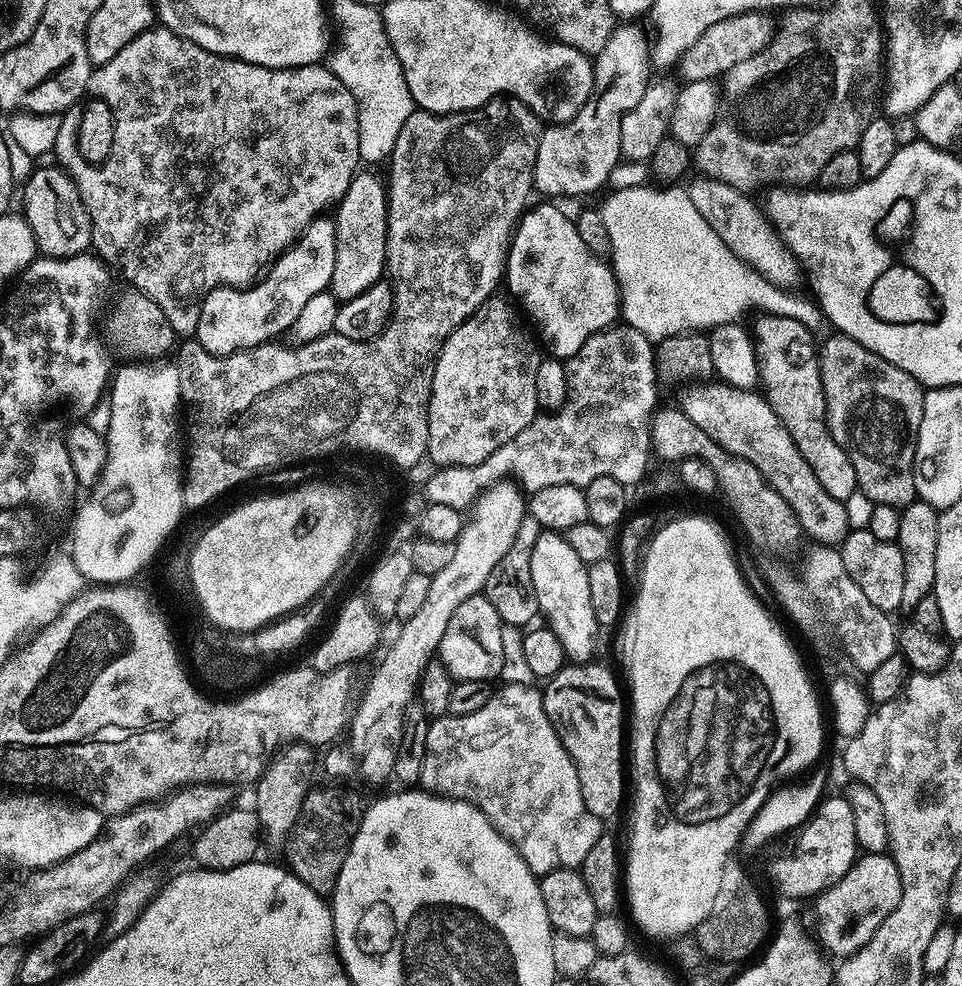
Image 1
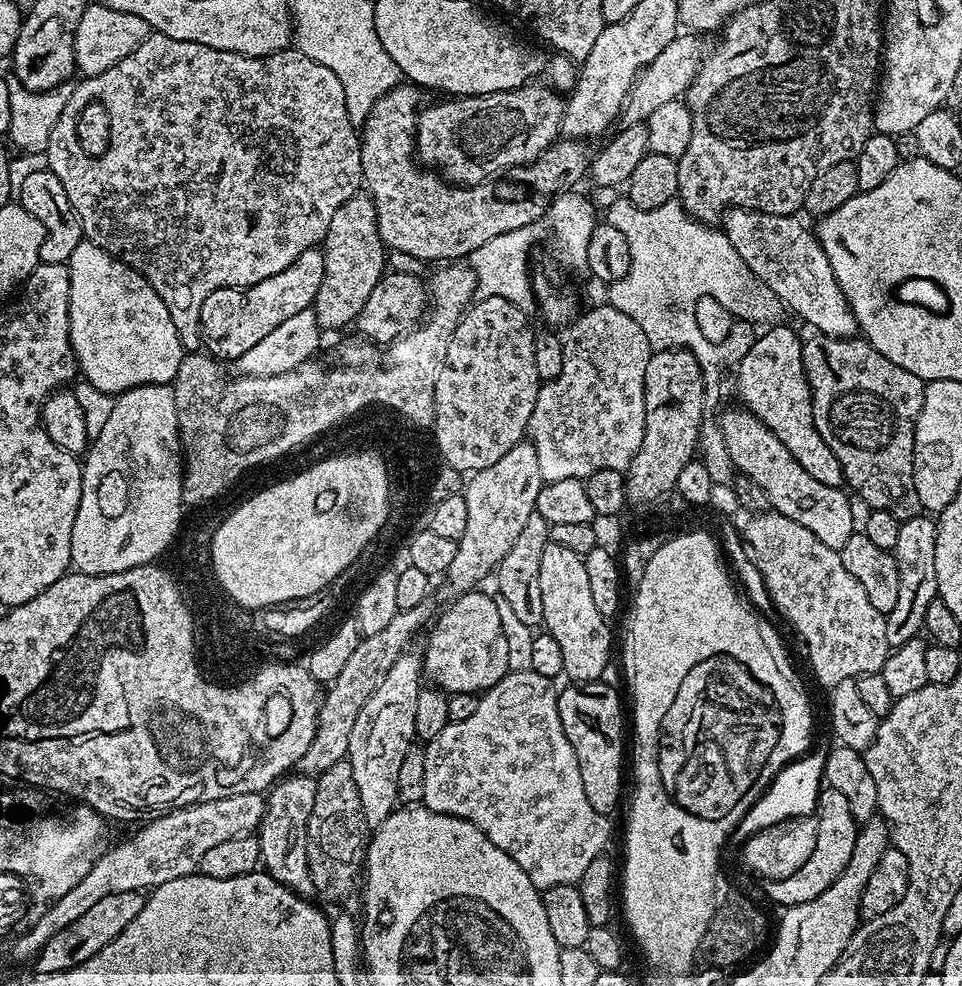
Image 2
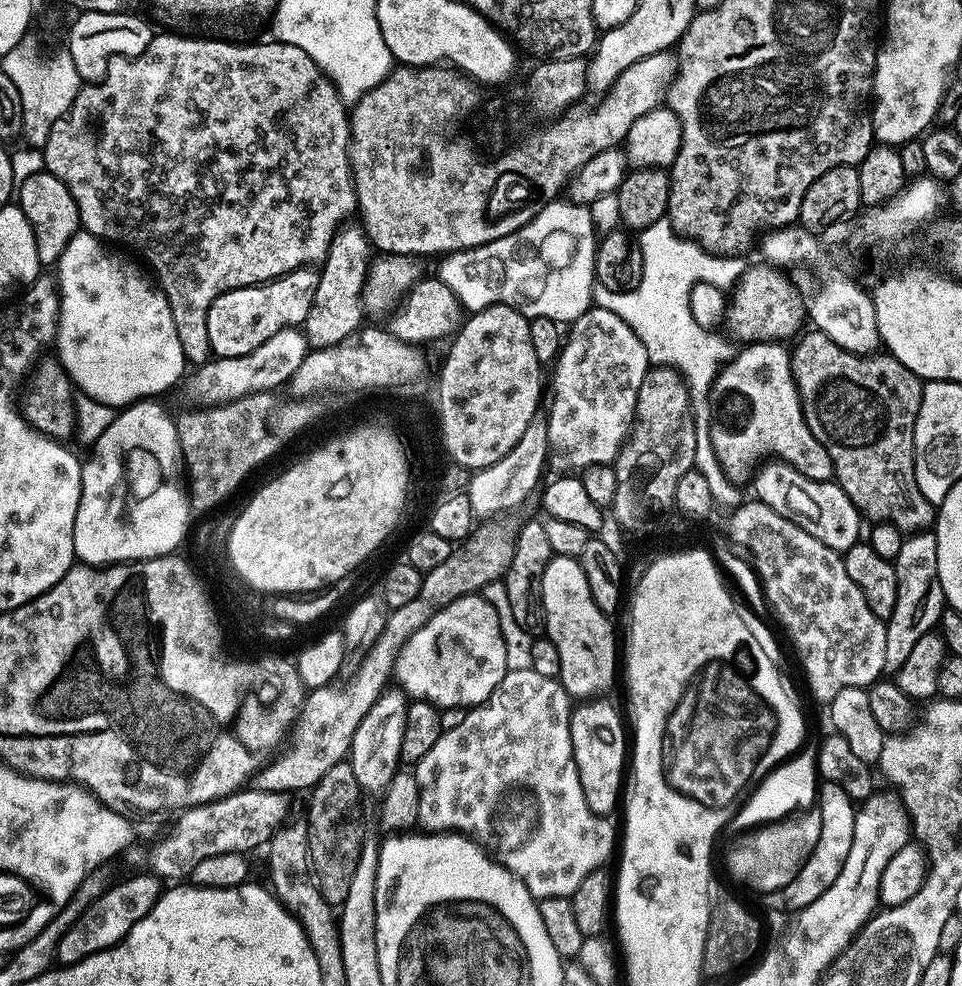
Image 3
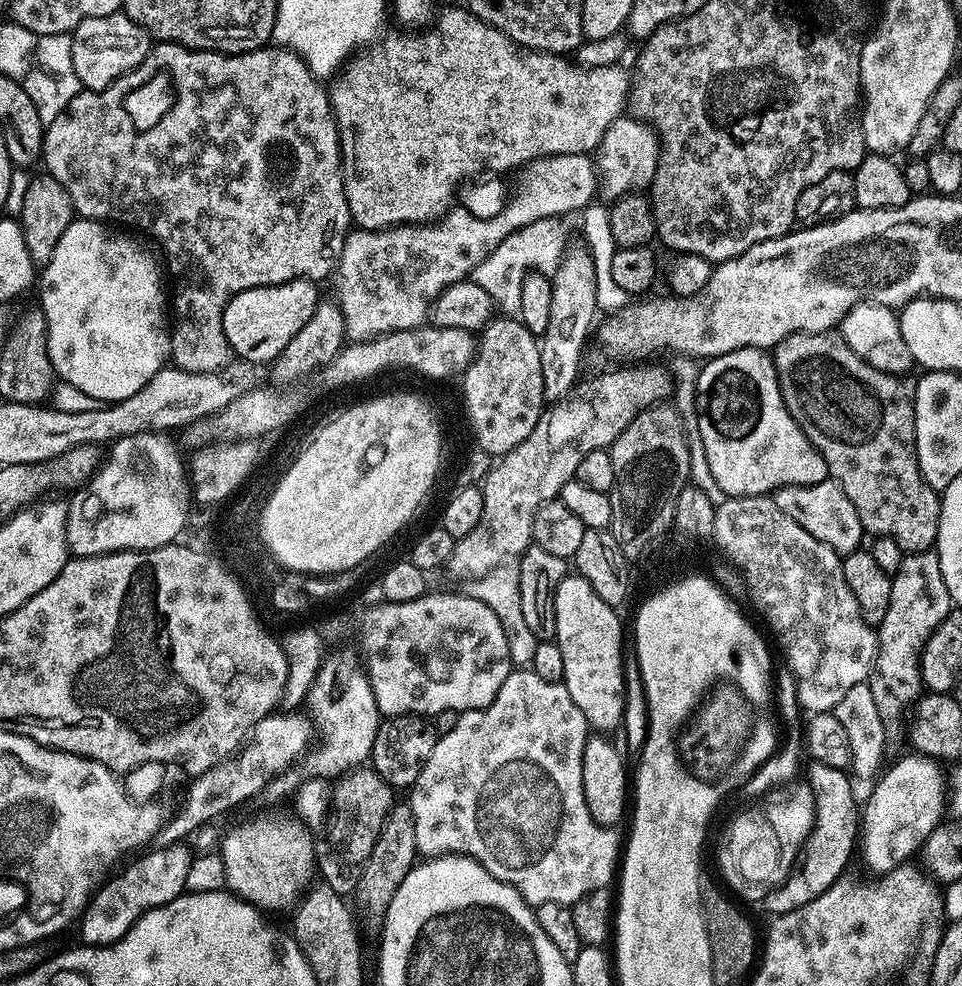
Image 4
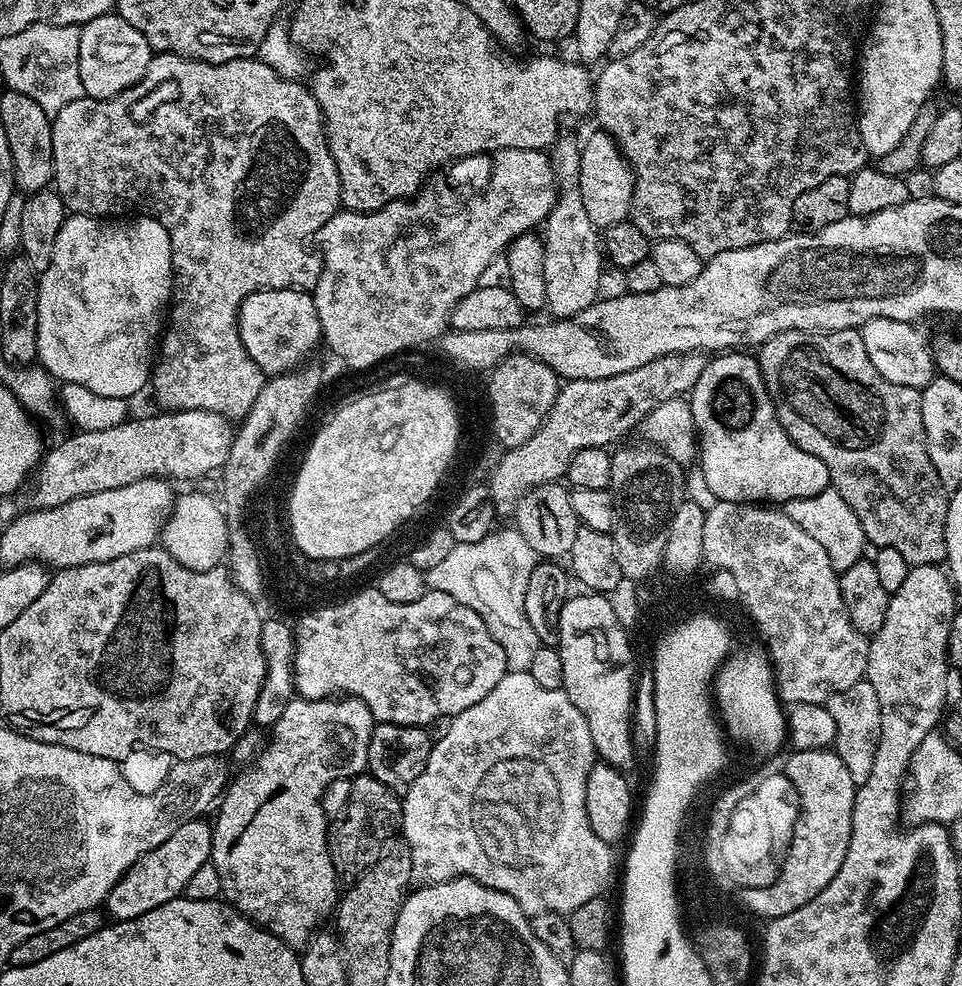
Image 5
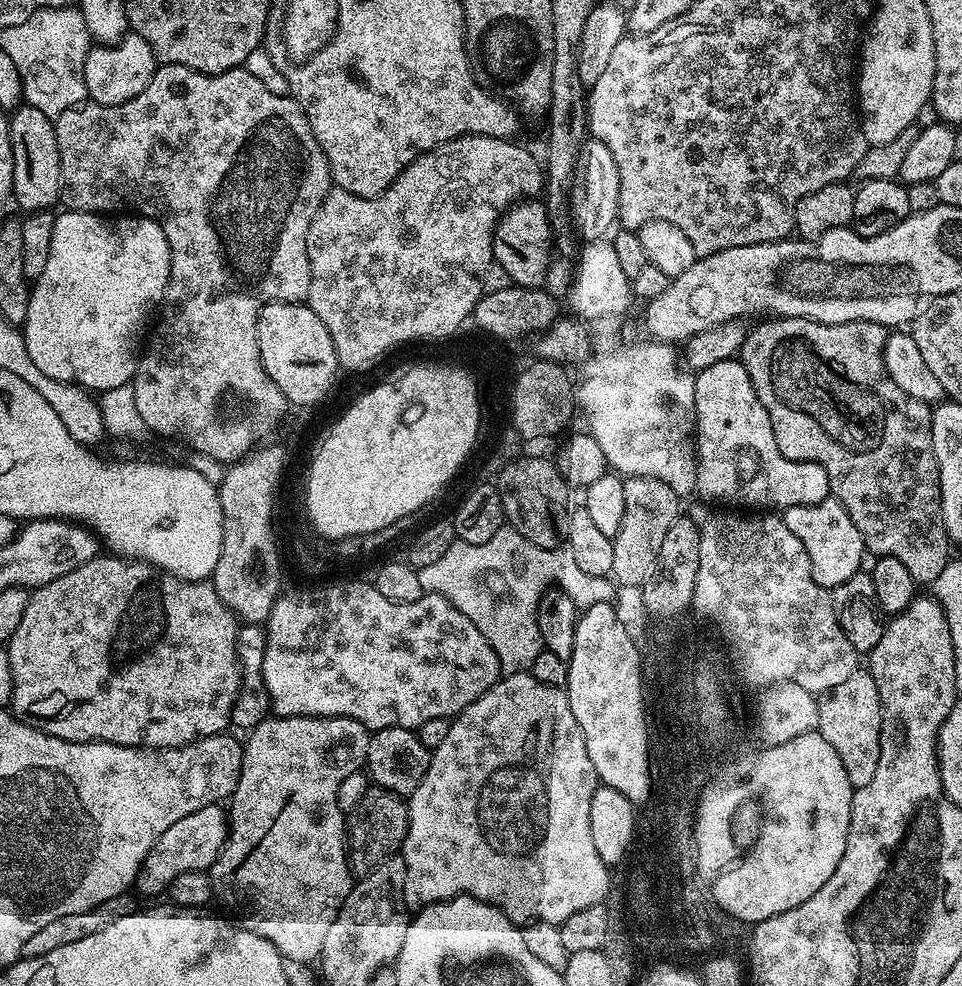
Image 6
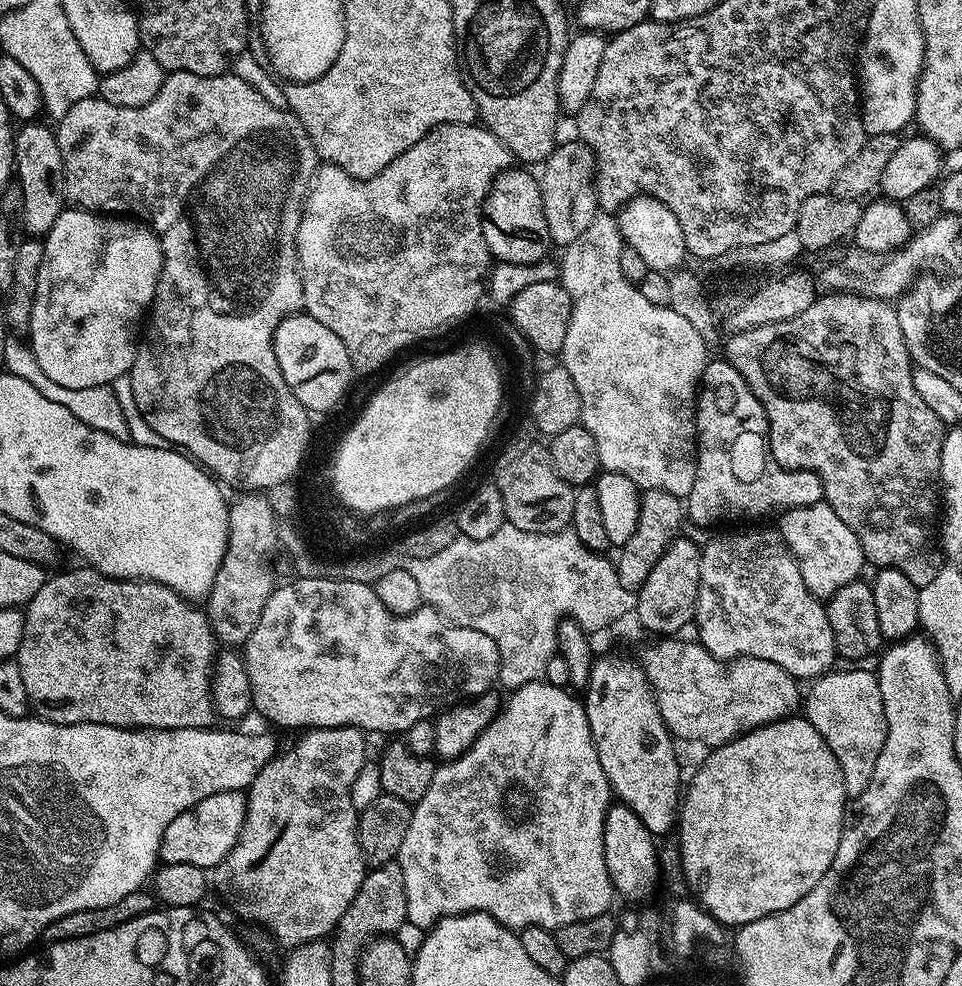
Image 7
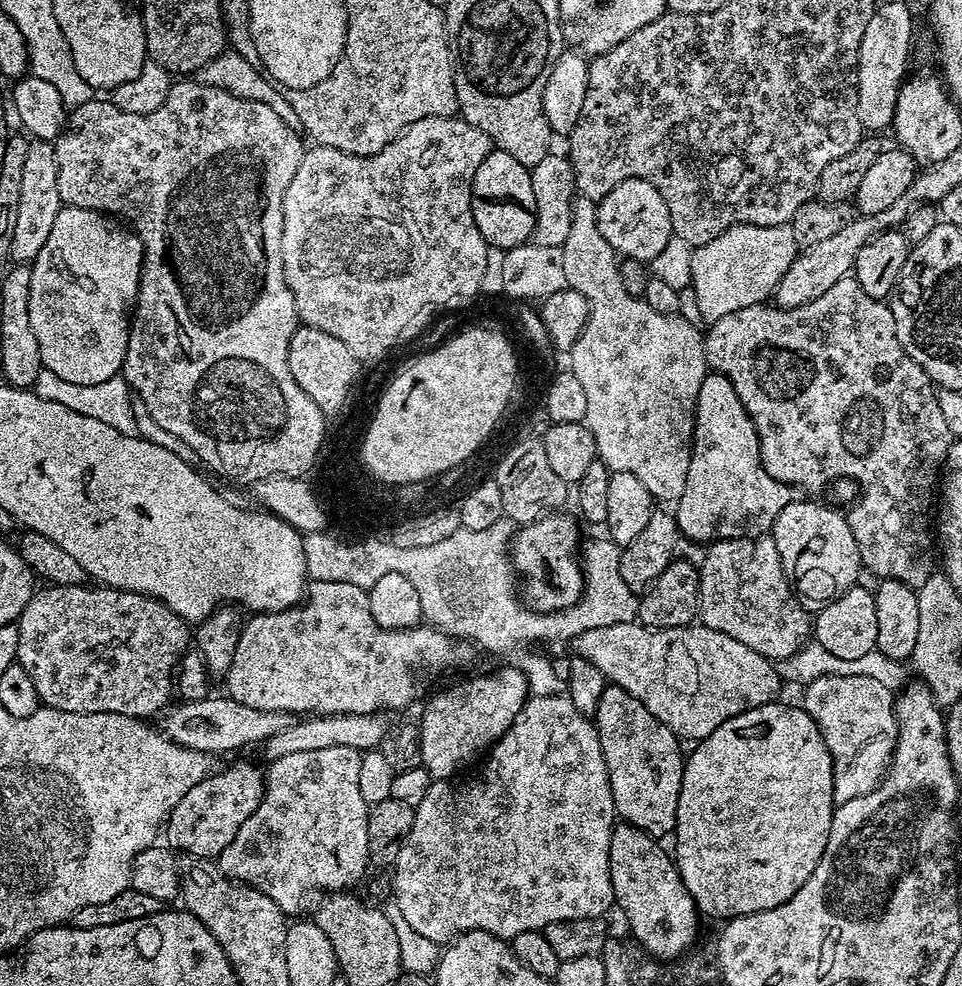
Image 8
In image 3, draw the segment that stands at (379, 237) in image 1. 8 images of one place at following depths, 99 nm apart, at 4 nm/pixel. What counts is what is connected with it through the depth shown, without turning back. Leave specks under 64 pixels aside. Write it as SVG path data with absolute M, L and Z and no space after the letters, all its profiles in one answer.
M341 227L330 244L330 250L319 269L318 290L314 290L314 302L310 302L310 314L306 314L302 325L309 349L334 346L350 333L361 327L366 313L362 301L364 279L370 263L370 245L364 229Z

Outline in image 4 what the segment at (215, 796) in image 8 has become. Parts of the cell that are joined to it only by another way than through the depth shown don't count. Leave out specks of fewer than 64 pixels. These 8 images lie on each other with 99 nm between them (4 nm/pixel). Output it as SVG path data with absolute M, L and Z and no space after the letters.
M181 842L168 847L157 847L141 860L136 860L118 873L109 884L101 883L89 899L79 921L80 936L85 945L103 946L122 939L150 910L169 902L185 891L187 874L194 859L194 852Z

